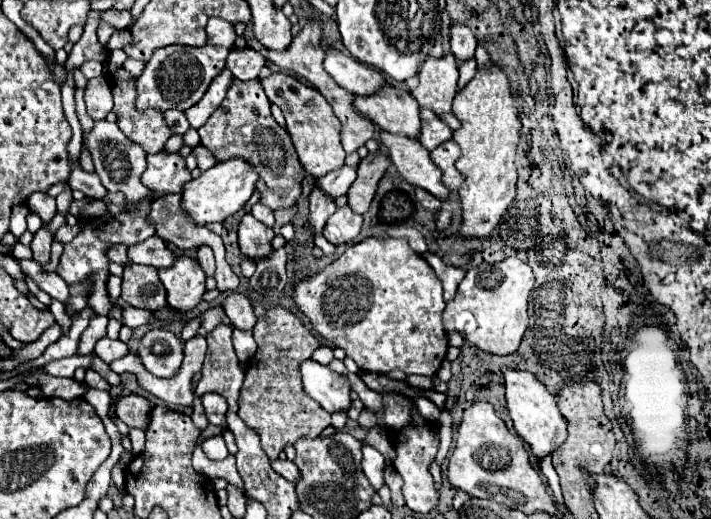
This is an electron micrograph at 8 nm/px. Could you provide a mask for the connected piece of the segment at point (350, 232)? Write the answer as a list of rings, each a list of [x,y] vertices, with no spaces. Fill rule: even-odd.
[[[348,206],[336,210],[324,228],[324,238],[334,246],[344,246],[360,234],[362,216],[354,216]]]

